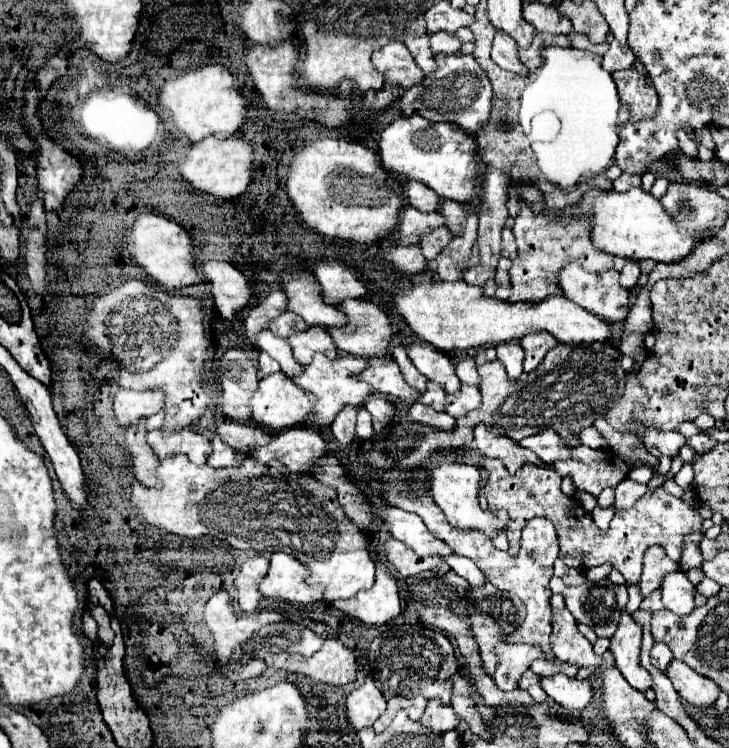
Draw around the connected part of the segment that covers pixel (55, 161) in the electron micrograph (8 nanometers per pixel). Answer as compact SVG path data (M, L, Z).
M36 137L36 143L40 145L40 155L38 155L38 199L44 203L46 211L60 211L66 197L74 191L76 183L82 177L82 165L62 145L58 145L50 139Z

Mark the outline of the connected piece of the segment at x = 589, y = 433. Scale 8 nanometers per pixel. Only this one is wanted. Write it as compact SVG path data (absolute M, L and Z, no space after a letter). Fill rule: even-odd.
M594 426L585 427L580 431L578 437L582 445L588 445L592 449L606 449L609 447L608 441L602 436L600 431L596 431Z

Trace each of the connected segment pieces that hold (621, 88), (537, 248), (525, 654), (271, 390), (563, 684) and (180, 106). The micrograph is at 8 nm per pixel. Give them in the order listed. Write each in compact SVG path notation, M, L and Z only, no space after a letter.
M626 69L626 71L614 71L612 79L618 87L620 101L626 103L630 109L630 119L650 119L652 115L656 115L658 95L648 75L640 75L634 69Z
M520 201L520 217L514 223L514 237L518 243L518 257L510 269L512 279L512 297L510 301L542 301L550 293L560 295L560 285L556 283L556 275L560 275L560 267L570 261L578 261L588 271L608 271L614 267L614 255L606 255L596 249L588 235L586 219L572 219L568 225L562 225L556 215L534 215L534 211Z
M500 643L496 651L498 651L500 663L492 679L502 691L518 689L518 681L524 675L524 671L530 669L532 661L544 659L544 653L540 651L540 647L532 647L532 645Z
M276 373L276 375L268 375L268 377L260 379L260 387L254 393L250 405L252 405L252 419L258 425L262 425L270 431L280 431L280 429L286 429L292 425L302 425L304 419L308 419L308 415L312 413L312 407L316 405L316 397L312 393L300 389L284 373Z
M562 673L542 679L542 689L568 711L582 711L594 697L592 679L570 679Z
M204 65L188 71L174 81L168 81L160 91L160 107L174 117L174 133L186 135L192 143L218 137L228 139L234 135L246 119L246 99L242 95L242 83L224 65Z

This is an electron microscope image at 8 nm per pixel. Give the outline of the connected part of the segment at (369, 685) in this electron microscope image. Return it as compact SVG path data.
M366 679L362 687L354 689L346 699L346 715L356 731L374 725L374 721L386 711L386 699L372 679Z

